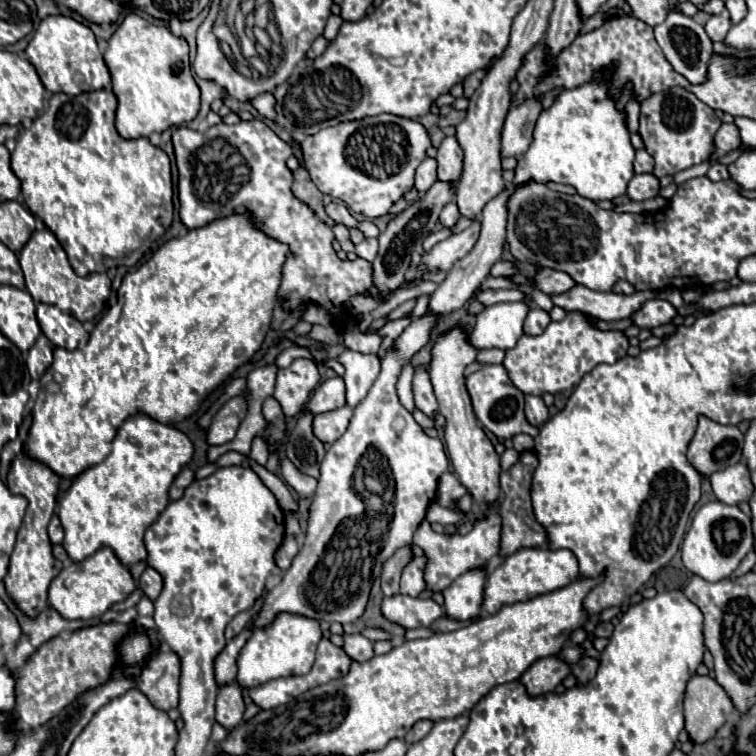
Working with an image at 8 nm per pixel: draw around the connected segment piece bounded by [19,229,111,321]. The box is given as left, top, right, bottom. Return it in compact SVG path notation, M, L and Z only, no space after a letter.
M49 229L35 231L31 235L31 241L27 241L27 245L19 253L19 263L25 275L27 291L31 293L35 303L55 305L77 321L93 321L103 311L103 307L105 309L111 295L111 279L105 273L91 273L87 277L75 275L63 247Z

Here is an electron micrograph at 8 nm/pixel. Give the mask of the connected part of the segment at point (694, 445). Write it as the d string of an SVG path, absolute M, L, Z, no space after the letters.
M699 417L695 437L689 443L687 459L705 477L739 463L743 433L733 425L719 425L709 417Z

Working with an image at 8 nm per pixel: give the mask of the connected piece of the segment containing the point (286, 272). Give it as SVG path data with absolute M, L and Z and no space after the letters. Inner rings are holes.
M257 119L241 121L239 125L213 125L203 133L193 131L189 127L179 127L173 133L173 147L175 147L175 161L179 171L181 223L187 229L197 229L209 225L219 217L227 217L233 213L247 213L259 231L263 231L271 239L283 241L289 247L287 259L283 263L281 287L277 293L283 309L295 311L303 303L315 303L331 315L333 319L331 323L337 329L345 329L351 321L349 311L345 311L345 303L355 295L365 295L365 293L375 295L371 263L363 261L361 257L357 257L355 261L339 259L331 245L333 243L331 225L323 223L307 203L299 201L291 193L293 175L285 165L289 155L293 155L291 147ZM213 139L221 139L241 153L237 163L237 179L235 179L237 189L221 189L225 181L231 181L231 177L227 177L229 175L227 165L225 167L195 165L197 151L203 145L211 143Z

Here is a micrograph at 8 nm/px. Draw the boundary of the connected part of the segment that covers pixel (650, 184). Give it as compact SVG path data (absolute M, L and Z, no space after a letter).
M643 173L643 175L635 175L629 181L627 195L633 201L645 201L645 199L653 199L659 193L659 189L661 189L659 179L653 173Z

